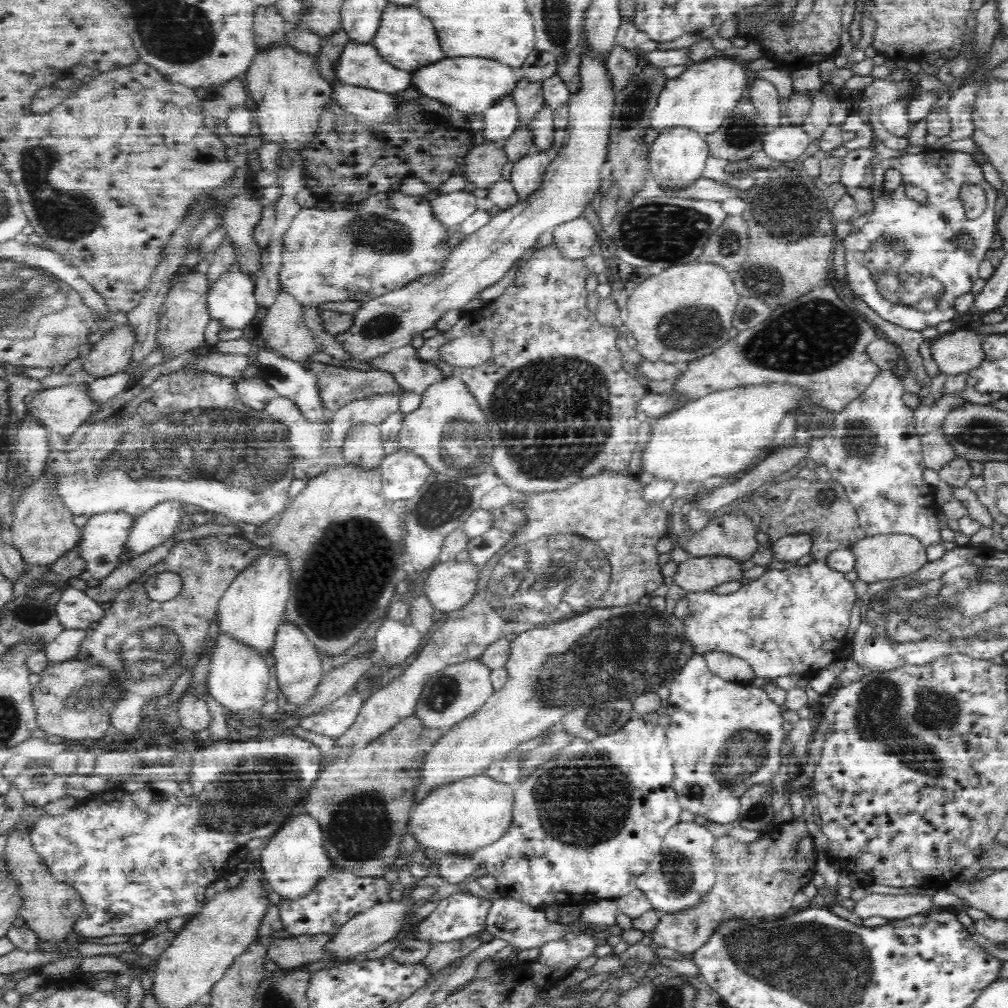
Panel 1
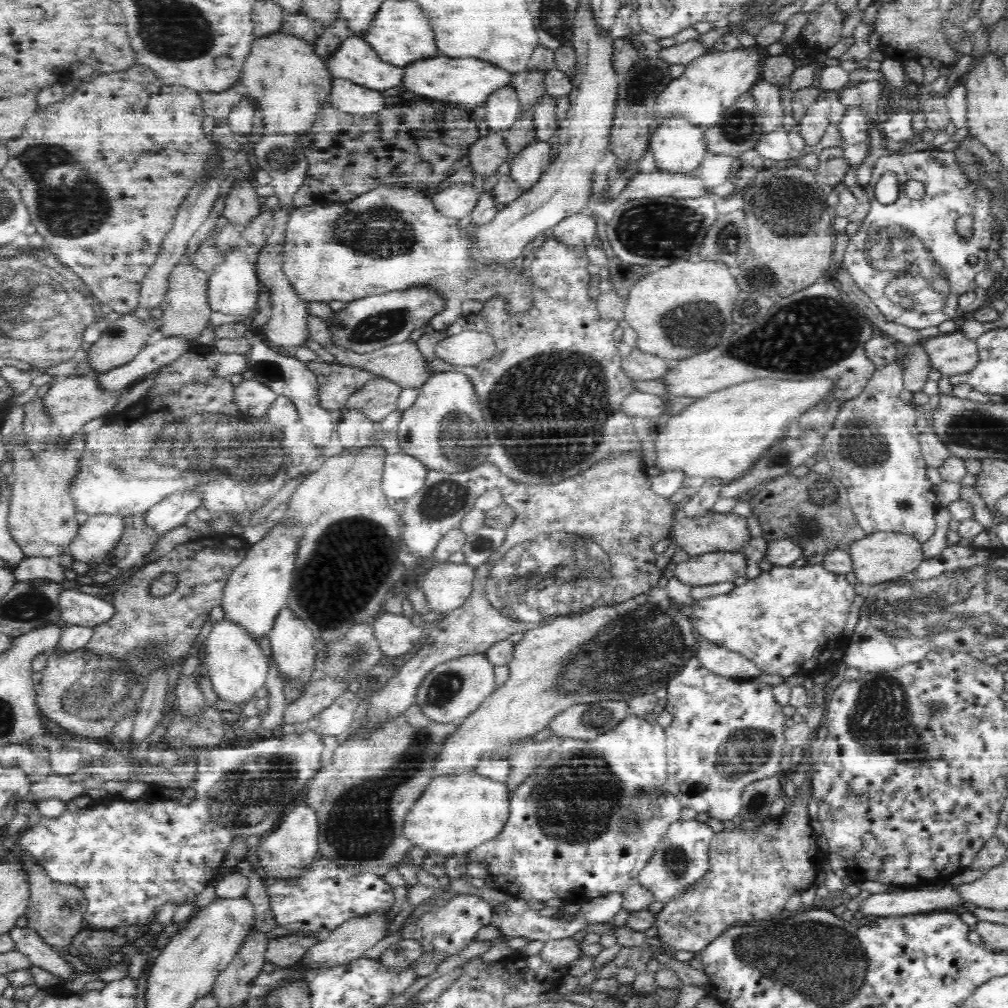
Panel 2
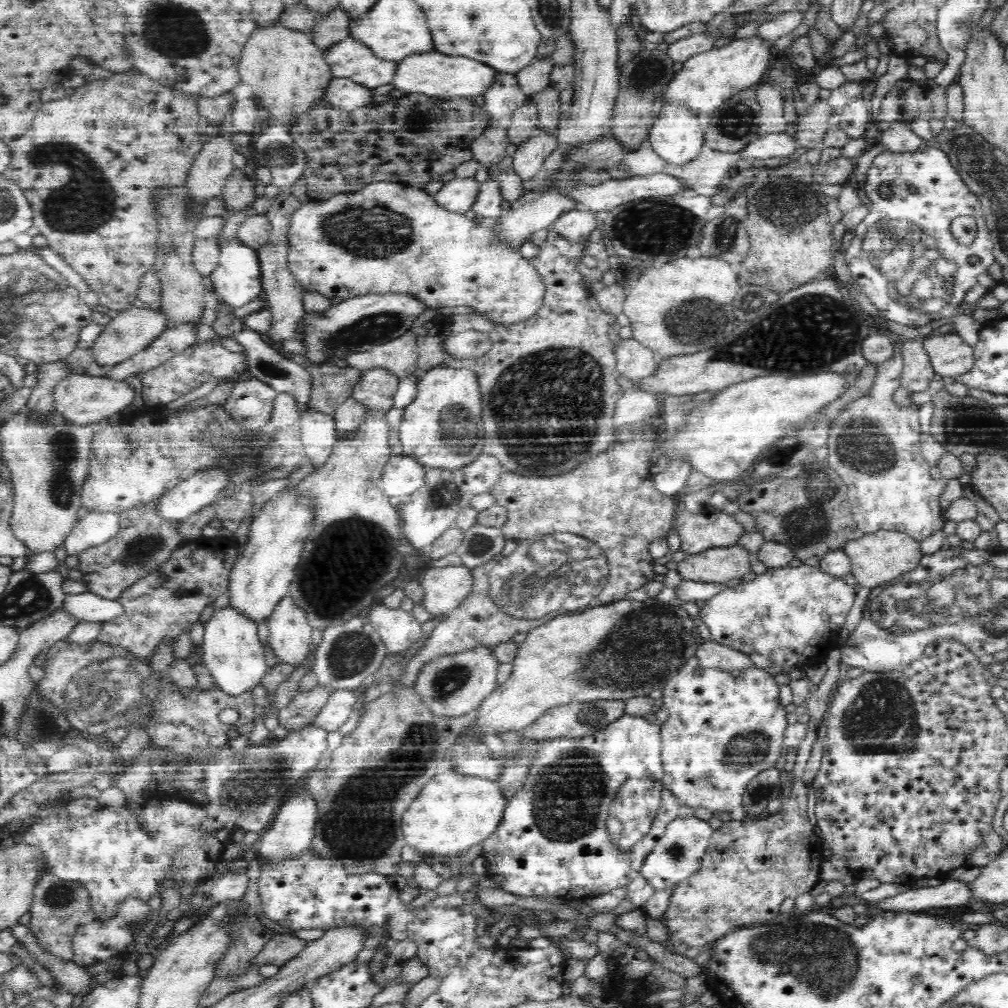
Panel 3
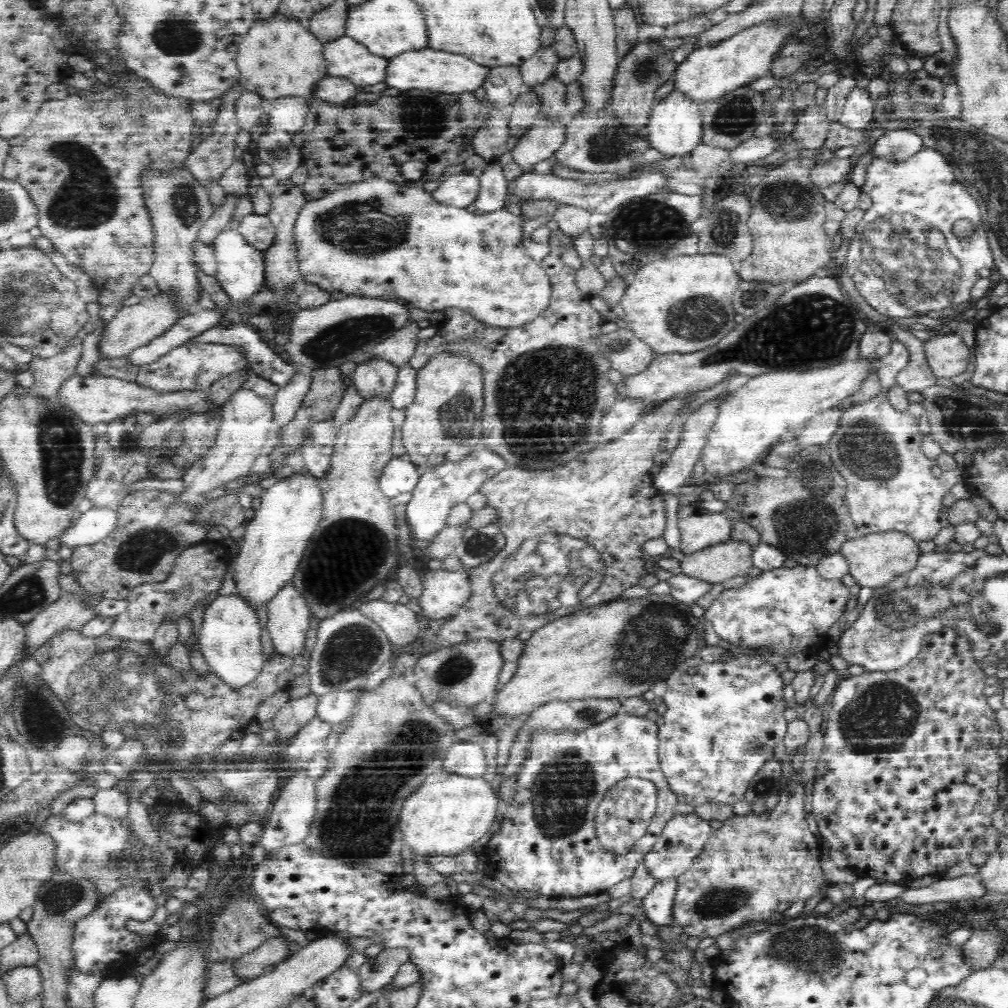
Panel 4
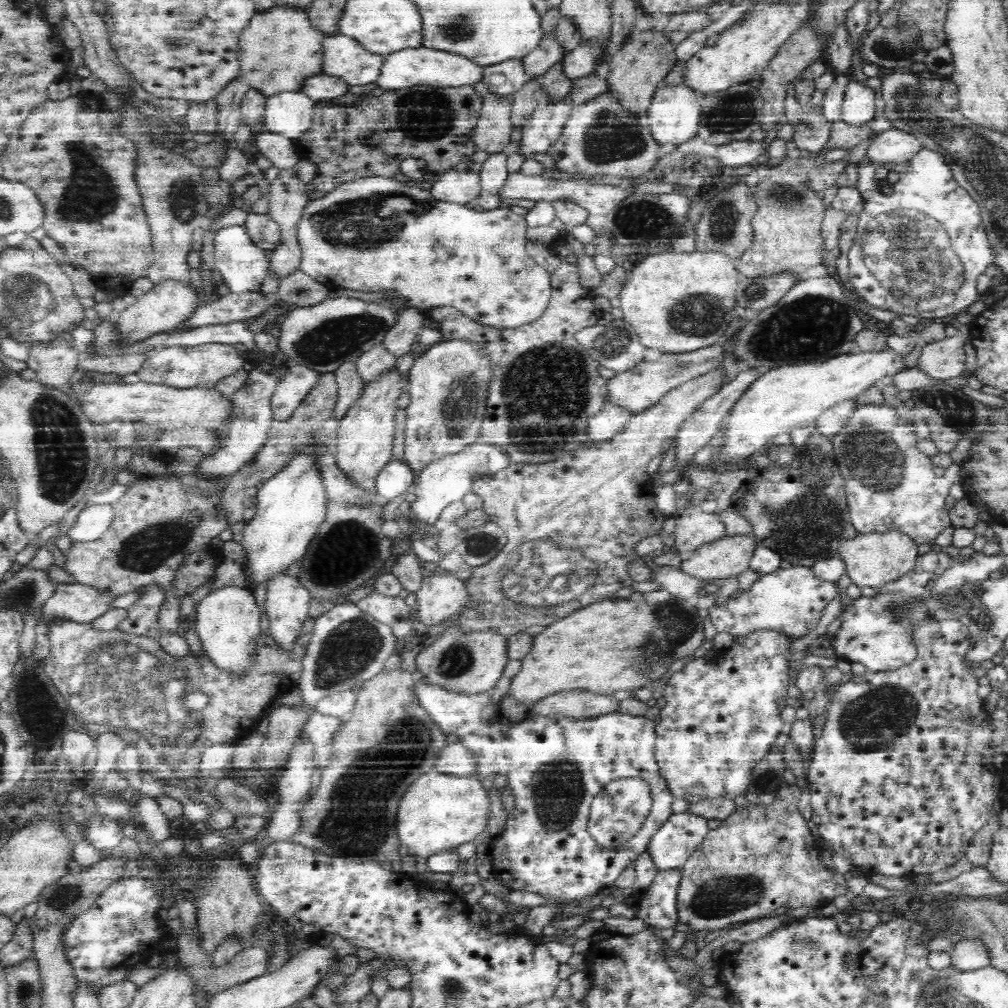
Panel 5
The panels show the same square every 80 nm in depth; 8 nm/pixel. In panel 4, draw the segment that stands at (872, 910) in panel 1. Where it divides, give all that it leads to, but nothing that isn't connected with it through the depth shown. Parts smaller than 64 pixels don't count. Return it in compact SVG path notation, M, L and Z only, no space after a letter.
M979 873L956 878L941 876L929 886L917 889L906 888L900 900L904 904L932 904L932 902L953 902L970 900L983 896L987 890L981 885Z

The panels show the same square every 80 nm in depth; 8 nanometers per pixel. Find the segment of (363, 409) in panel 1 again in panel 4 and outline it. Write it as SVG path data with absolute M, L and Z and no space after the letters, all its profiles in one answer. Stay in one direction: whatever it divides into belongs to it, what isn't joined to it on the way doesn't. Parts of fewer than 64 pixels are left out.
M367 358L357 364L351 380L357 393L363 398L372 395L390 396L398 376L398 368L387 360Z

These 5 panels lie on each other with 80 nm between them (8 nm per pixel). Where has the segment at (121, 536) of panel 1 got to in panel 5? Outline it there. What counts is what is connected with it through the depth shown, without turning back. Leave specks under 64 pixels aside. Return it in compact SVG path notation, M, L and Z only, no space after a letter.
M86 504L78 514L68 536L72 541L90 541L100 538L112 523L113 508L114 505L110 504Z

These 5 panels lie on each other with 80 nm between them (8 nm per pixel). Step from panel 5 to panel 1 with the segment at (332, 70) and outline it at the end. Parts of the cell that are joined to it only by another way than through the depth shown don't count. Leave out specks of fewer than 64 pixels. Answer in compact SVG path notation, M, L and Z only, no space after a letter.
M348 40L336 63L335 74L342 83L392 95L412 86L412 74L386 62L372 43Z

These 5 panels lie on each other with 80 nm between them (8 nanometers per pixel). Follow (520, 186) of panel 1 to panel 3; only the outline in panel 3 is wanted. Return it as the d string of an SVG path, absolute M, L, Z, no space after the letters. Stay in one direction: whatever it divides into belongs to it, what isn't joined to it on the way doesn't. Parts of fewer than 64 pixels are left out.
M540 132L518 146L513 155L512 170L524 181L543 172L544 162L558 148L558 138L554 134Z

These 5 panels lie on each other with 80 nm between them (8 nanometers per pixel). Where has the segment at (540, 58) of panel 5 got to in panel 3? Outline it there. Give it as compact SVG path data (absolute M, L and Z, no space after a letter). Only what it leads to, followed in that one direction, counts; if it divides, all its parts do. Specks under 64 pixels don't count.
M551 57L546 59L532 59L529 66L517 73L518 85L522 88L522 93L527 95L527 99L532 99L534 94L543 92L550 82L550 72L555 67Z

